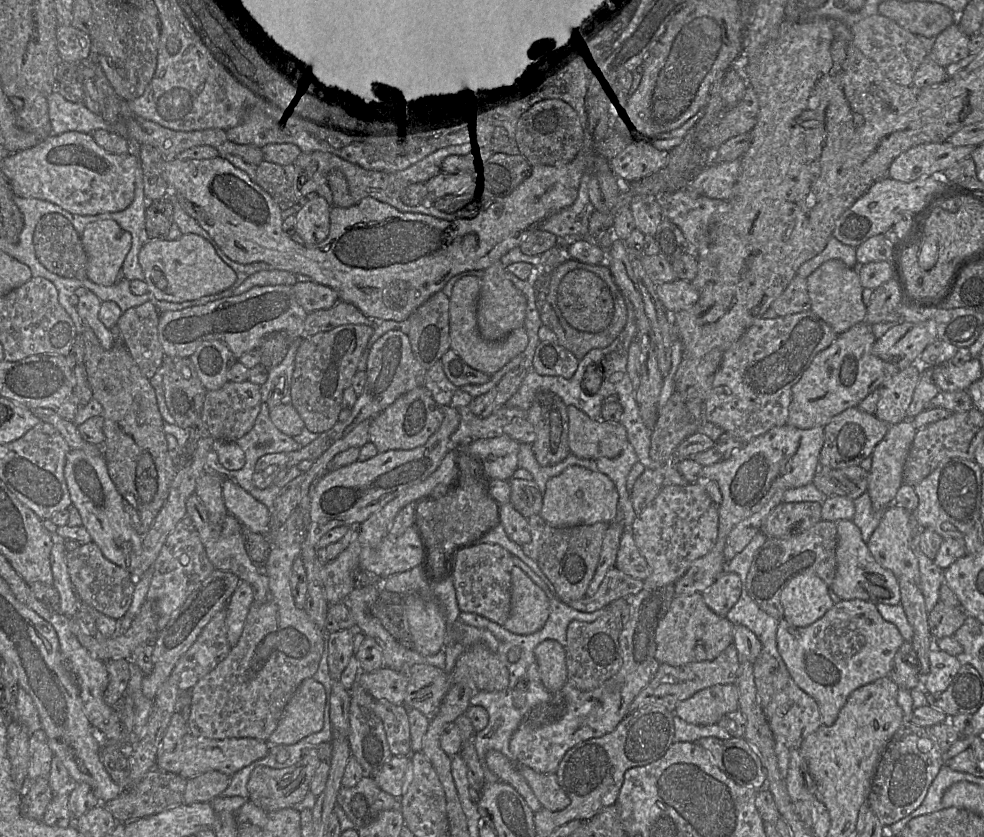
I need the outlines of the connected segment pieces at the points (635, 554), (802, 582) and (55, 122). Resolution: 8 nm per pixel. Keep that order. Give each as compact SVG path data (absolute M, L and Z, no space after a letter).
M628 528L621 537L615 566L623 573L642 581L648 579L651 574L651 569L638 550L632 531Z
M814 574L793 578L782 590L780 602L785 620L795 627L807 627L833 607L828 586Z
M56 90L48 96L47 101L53 134L59 135L69 131L92 134L102 129L128 138L127 128L122 119L109 124L101 115L92 113L84 104L68 101Z

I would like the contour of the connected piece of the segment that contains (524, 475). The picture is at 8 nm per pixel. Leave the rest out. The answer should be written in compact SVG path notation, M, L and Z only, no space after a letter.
M516 469L508 480L510 485L510 503L526 519L540 515L543 495L529 471Z

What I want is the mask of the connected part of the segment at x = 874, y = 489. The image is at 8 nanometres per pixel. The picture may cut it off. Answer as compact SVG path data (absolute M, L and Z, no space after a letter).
M904 420L891 425L885 437L875 446L871 454L872 465L868 471L867 488L875 511L884 511L894 503L897 491L903 484L904 467L916 432L912 420Z

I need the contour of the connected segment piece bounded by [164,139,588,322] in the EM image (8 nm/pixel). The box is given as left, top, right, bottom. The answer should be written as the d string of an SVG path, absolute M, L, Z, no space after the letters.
M587 139L585 148L583 148L583 150L571 162L561 166L533 166L530 175L518 187L516 187L512 192L505 196L496 196L496 198L493 197L493 201L490 202L490 206L487 212L482 216L480 212L472 219L441 220L425 214L402 213L396 208L386 203L379 202L371 197L364 198L359 203L356 203L349 208L332 206L330 214L331 228L328 238L318 246L307 247L296 244L292 240L292 238L284 231L284 219L282 217L283 210L279 207L275 200L264 189L262 189L258 184L256 184L245 171L235 167L225 157L219 156L212 159L185 161L179 160L177 158L166 159L164 167L164 174L169 186L169 193L172 193L174 195L182 208L198 222L200 227L210 235L210 237L215 241L215 243L231 261L239 264L262 262L271 267L271 269L284 270L297 275L308 276L312 279L313 282L329 286L330 288L335 290L339 295L340 301L345 301L353 304L371 320L389 320L396 322L402 322L407 320L411 316L411 314L419 306L426 302L432 295L434 295L438 291L442 291L444 286L452 277L470 270L485 271L494 262L499 261L503 256L505 256L510 250L518 247L520 248L522 245L522 233L529 228L535 227L531 226L531 224L544 219L546 216L548 216L549 218L554 213L557 213L569 207L575 201L579 188L580 178L584 171L588 172Z

